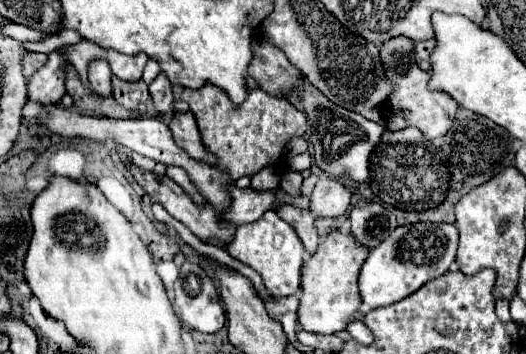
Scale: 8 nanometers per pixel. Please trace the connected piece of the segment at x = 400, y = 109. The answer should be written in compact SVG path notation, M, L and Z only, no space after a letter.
M405 36L389 38L389 42L383 42L379 46L379 58L385 66L385 78L393 88L393 94L389 96L389 102L387 102L391 112L385 112L387 130L403 130L407 126L415 126L421 130L421 134L427 140L445 136L445 132L453 124L457 102L449 98L449 94L443 94L443 90L429 90L427 84L429 84L431 74L423 72L417 66L413 58L413 40Z

